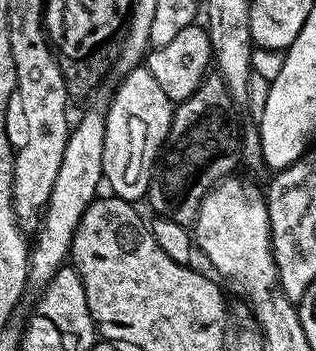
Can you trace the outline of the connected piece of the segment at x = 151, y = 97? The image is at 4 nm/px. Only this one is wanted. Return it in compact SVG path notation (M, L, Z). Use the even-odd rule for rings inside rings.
M145 66L132 70L117 81L118 89L109 97L104 126L103 174L105 187L122 200L138 202L150 190L150 175L158 162L162 143L170 129L175 105L160 90L156 78Z

